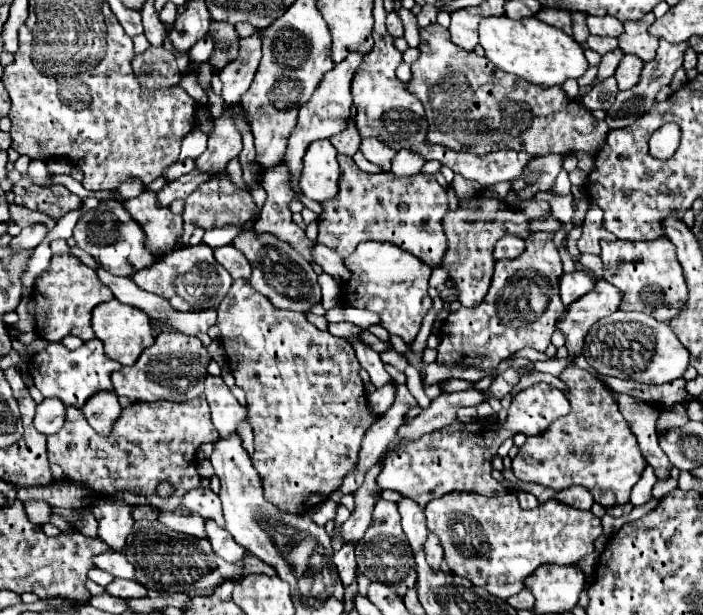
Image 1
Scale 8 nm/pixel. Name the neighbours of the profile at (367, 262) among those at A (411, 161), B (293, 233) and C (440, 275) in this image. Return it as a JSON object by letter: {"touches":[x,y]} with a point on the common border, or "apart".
{"A":"apart","B":"apart","C":{"touches":[429,277]}}

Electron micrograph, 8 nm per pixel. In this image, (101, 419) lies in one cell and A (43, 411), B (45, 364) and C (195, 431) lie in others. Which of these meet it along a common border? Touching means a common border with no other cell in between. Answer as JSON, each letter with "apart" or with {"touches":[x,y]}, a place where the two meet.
{"A":"apart","B":{"touches":[96,393]},"C":{"touches":[94,428]}}

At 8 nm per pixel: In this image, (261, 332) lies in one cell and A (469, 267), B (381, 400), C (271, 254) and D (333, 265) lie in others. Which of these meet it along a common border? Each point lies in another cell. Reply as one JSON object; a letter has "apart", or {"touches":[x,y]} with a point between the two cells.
{"A":"apart","B":{"touches":[368,407]},"C":{"touches":[281,308]},"D":"apart"}

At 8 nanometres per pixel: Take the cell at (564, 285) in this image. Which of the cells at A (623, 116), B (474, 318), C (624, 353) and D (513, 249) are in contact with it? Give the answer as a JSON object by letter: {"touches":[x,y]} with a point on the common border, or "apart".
{"A":"apart","B":{"touches":[558,291]},"C":"apart","D":"apart"}

